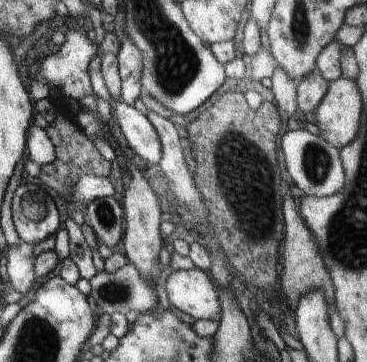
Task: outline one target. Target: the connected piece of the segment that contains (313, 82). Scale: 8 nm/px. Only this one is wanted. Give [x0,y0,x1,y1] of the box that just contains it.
[297,68,329,114]

